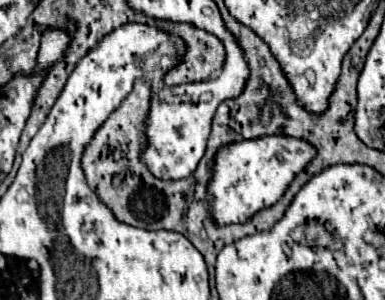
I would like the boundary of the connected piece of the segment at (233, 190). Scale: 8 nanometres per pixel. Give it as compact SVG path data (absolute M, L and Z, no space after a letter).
M285 136L245 140L221 148L215 156L215 170L209 184L209 192L213 194L209 212L213 220L221 226L229 222L247 222L257 210L273 206L287 190L293 176L301 172L313 156L313 146Z

